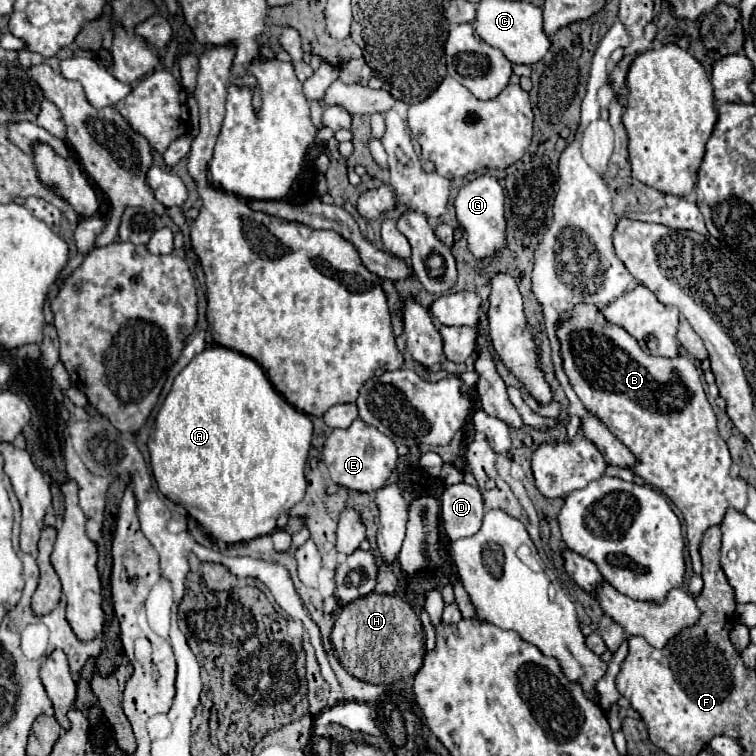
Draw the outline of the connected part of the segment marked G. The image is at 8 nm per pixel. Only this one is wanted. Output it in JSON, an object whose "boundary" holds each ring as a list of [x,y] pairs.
{"boundary":[[[480,175],[460,187],[456,199],[456,217],[460,227],[466,231],[468,249],[476,261],[484,261],[494,257],[498,251],[506,247],[506,219],[504,219],[504,189],[498,179],[492,175]]]}

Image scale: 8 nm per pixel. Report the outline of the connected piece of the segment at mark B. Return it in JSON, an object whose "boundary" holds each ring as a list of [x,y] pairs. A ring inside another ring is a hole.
{"boundary":[[[582,303],[580,307],[574,307],[564,315],[564,321],[558,325],[556,335],[562,343],[564,371],[578,399],[638,457],[638,463],[636,467],[632,467],[632,471],[654,485],[658,491],[662,491],[682,511],[692,567],[694,573],[700,575],[702,559],[698,547],[704,531],[712,525],[720,525],[728,507],[744,511],[748,503],[748,483],[744,479],[730,477],[732,459],[724,439],[718,435],[716,415],[704,393],[698,369],[684,355],[678,355],[676,359],[646,355],[634,341],[634,337],[626,329],[606,321],[596,305]]]}

